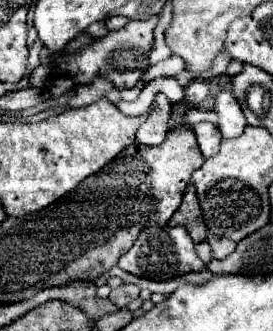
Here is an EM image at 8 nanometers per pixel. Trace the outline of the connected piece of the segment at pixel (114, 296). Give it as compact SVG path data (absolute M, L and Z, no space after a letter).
M120 285L118 289L114 289L110 293L110 301L116 305L116 307L126 307L132 299L136 299L140 293L140 289L136 285Z

